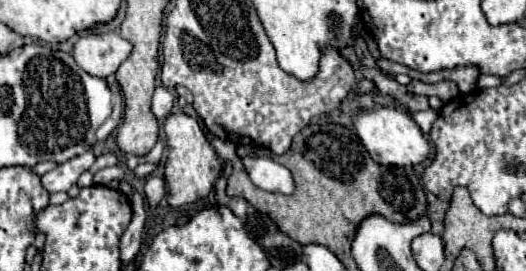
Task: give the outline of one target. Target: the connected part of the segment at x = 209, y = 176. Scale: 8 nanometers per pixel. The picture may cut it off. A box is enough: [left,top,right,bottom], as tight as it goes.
[164,112,222,208]

